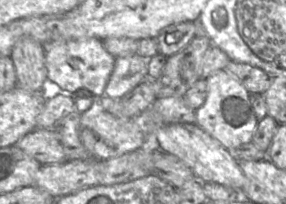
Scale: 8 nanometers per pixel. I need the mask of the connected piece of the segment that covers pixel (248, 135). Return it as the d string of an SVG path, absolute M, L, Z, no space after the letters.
M225 69L208 76L206 82L207 97L205 103L195 110L196 124L228 150L250 143L259 122L252 106L251 93Z

